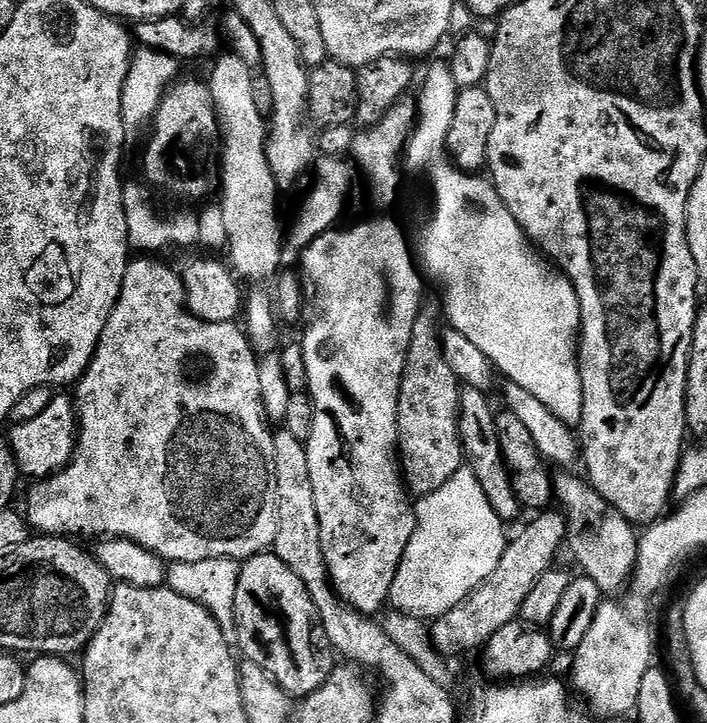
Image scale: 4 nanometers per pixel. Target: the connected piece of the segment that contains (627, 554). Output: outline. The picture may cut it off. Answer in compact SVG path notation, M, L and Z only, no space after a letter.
M568 470L561 471L554 480L554 496L561 509L568 508L566 519L568 522L567 547L572 547L572 552L576 555L576 560L580 563L579 571L583 575L591 578L601 593L616 592L620 587L627 585L631 581L636 570L636 559L640 553L640 541L637 529L618 510L608 507L608 503L593 490L587 479L571 476L573 473Z

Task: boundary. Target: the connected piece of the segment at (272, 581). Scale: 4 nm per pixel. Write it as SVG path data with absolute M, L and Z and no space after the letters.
M271 551L259 552L250 556L240 564L240 577L237 584L236 596L236 628L239 636L239 647L244 647L243 659L256 662L276 681L289 697L303 698L318 691L332 677L334 667L334 649L324 633L324 624L320 613L316 611L314 602L298 574L282 562Z

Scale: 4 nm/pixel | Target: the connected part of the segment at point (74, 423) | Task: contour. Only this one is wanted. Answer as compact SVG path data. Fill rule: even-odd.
M53 395L50 406L46 406L43 414L33 418L31 422L22 422L11 429L10 443L16 465L20 468L21 477L36 476L37 481L47 480L48 477L60 472L72 460L76 453L76 438L78 435L78 417L73 397Z

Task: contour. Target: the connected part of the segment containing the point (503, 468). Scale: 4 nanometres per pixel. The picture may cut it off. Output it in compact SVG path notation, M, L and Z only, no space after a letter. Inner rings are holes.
M467 386L460 389L460 441L464 444L464 458L467 467L478 478L482 486L482 494L494 506L494 510L501 520L511 522L519 512L522 512L520 499L512 489L512 479L508 473L508 464L502 454L502 446L498 442L498 430L496 429L496 412L488 401L488 392Z

